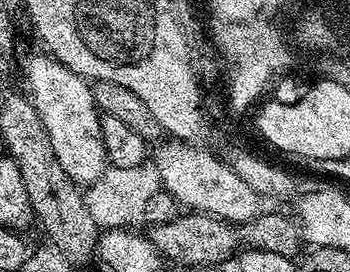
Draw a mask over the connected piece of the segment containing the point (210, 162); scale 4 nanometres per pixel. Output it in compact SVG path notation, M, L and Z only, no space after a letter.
M174 138L162 141L154 147L151 158L159 169L162 189L170 193L186 209L202 212L204 215L218 216L228 223L254 220L261 212L259 193L250 188L213 152L201 149L202 147Z

